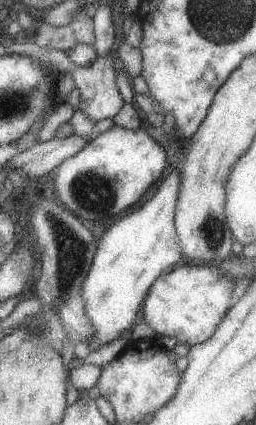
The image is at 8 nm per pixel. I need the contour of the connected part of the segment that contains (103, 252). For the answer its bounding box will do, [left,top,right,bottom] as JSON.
[82,170,183,353]

